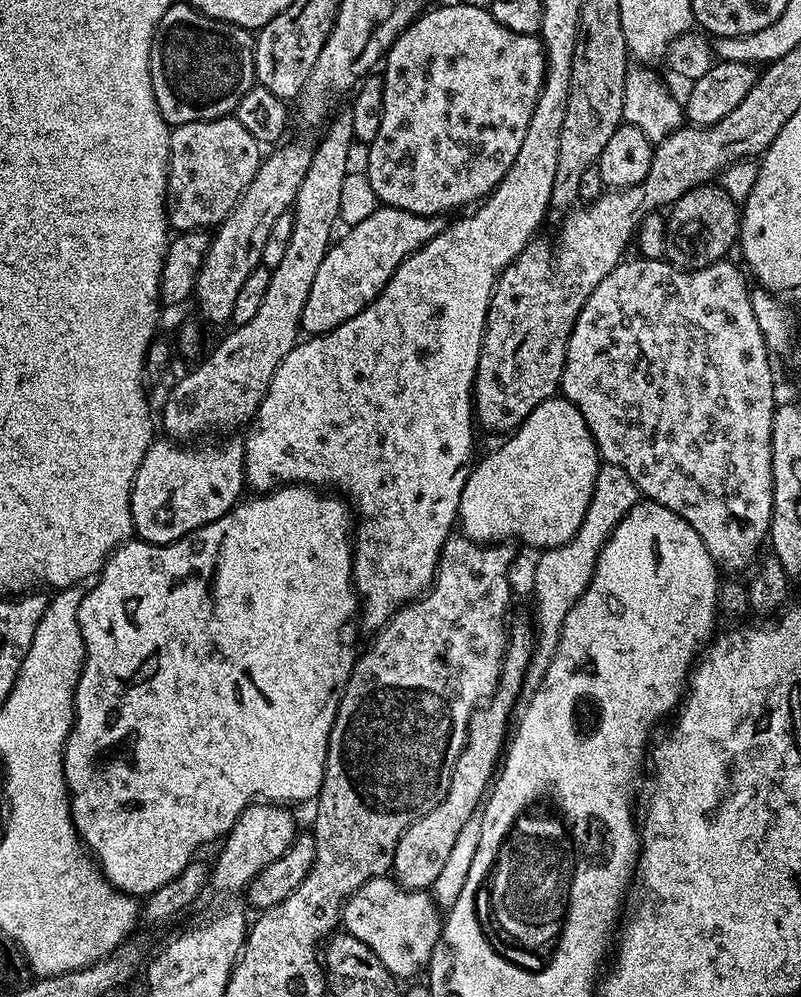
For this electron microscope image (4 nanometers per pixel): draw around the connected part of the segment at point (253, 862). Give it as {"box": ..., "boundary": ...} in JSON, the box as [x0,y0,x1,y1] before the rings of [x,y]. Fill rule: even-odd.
{"box":[210,802,298,893],"boundary":[[[253,802],[223,837],[224,849],[210,868],[210,884],[220,892],[243,893],[262,869],[286,854],[298,835],[296,820],[287,807],[276,802]]]}

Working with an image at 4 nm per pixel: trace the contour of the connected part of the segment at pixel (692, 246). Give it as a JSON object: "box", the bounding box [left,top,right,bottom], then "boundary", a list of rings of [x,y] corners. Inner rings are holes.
{"box":[664,182,741,271],"boundary":[[[709,182],[691,188],[671,205],[669,212],[665,221],[664,256],[669,263],[678,268],[692,271],[725,259],[729,255],[728,250],[734,248],[739,239],[741,211],[737,201],[730,198],[723,185]]]}

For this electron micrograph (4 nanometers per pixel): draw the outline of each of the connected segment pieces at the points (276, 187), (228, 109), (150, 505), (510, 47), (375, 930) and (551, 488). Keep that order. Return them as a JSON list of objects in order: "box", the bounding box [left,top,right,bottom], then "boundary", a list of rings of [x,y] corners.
[{"box":[194,140,312,324],"boundary":[[[296,140],[293,144],[288,144],[285,148],[277,147],[275,150],[277,152],[272,152],[261,159],[258,170],[254,174],[254,178],[250,182],[250,186],[246,186],[246,190],[240,196],[240,201],[232,208],[232,213],[227,216],[223,222],[215,229],[214,235],[212,236],[212,245],[210,250],[206,254],[206,258],[202,262],[202,270],[198,270],[198,278],[196,279],[196,291],[194,293],[194,301],[196,300],[196,308],[200,311],[200,316],[208,324],[228,324],[232,319],[232,311],[234,310],[234,298],[238,298],[238,290],[242,290],[243,284],[246,282],[246,278],[250,278],[250,274],[254,269],[261,267],[262,258],[262,248],[264,247],[267,238],[270,235],[270,230],[274,227],[274,222],[277,221],[279,217],[287,213],[291,209],[292,204],[296,200],[296,195],[298,194],[298,186],[302,186],[302,178],[306,178],[306,169],[310,167],[310,158],[312,157],[312,148],[310,144],[307,144],[304,140]]]},{"box":[150,2,257,126],"boundary":[[[173,2],[170,10],[162,14],[156,32],[152,35],[150,78],[154,86],[154,102],[158,102],[158,110],[170,126],[221,120],[224,116],[235,113],[238,102],[242,102],[242,94],[257,87],[253,33],[230,22],[211,20],[198,9],[191,8],[187,2]]]},{"box":[130,439,245,544],"boundary":[[[153,439],[146,450],[146,458],[142,458],[142,466],[138,466],[138,474],[134,474],[134,486],[130,494],[133,533],[147,544],[172,544],[222,518],[236,507],[242,496],[240,491],[245,491],[245,488],[243,439],[228,440],[224,448],[220,444],[196,444],[193,448],[187,448],[184,444]]]},{"box":[366,2,544,216],"boundary":[[[459,2],[459,4],[444,4],[433,12],[427,12],[412,21],[412,25],[392,43],[392,49],[382,61],[382,69],[384,68],[382,126],[378,126],[378,134],[366,148],[368,152],[366,175],[370,186],[374,186],[374,194],[381,205],[406,210],[410,214],[444,216],[455,208],[467,209],[483,201],[492,189],[497,188],[502,182],[504,175],[512,169],[514,158],[518,158],[522,138],[526,138],[526,130],[530,126],[530,114],[534,114],[534,106],[538,102],[538,94],[544,84],[544,45],[540,43],[539,35],[527,36],[518,34],[514,30],[506,30],[506,26],[502,26],[492,17],[488,8]]]},{"box":[342,875,442,981],"boundary":[[[391,875],[376,876],[344,901],[342,928],[347,935],[366,942],[391,976],[411,981],[432,961],[442,929],[442,909],[427,891],[401,888]]]},{"box":[458,398,602,550],"boundary":[[[563,398],[543,400],[505,440],[508,441],[506,441],[501,448],[494,449],[489,456],[484,456],[481,460],[479,457],[478,463],[473,467],[472,471],[468,473],[466,486],[462,490],[462,498],[460,499],[460,515],[458,517],[459,531],[480,544],[508,541],[517,542],[516,540],[521,540],[522,543],[529,544],[530,547],[536,548],[535,550],[557,548],[566,542],[570,542],[578,534],[578,526],[582,526],[582,518],[586,518],[586,510],[590,506],[590,498],[594,494],[594,484],[598,478],[598,470],[602,463],[600,451],[596,449],[594,438],[586,426],[586,418],[582,418],[578,406],[574,406],[568,400]]]}]

